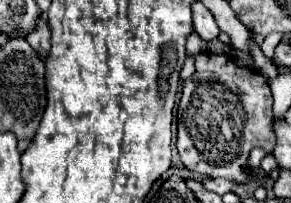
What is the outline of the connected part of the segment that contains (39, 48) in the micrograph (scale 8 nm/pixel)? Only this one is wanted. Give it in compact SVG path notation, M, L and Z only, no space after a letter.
M41 18L39 20L39 26L27 36L27 42L31 44L31 48L33 48L33 52L37 54L37 56L45 56L47 52L49 52L49 28L47 28L47 22Z

